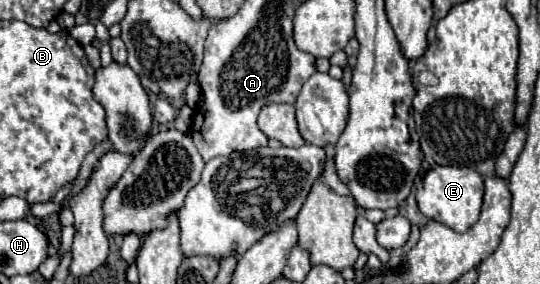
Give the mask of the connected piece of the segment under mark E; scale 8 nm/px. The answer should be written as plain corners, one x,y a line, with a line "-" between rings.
434,166
424,178
424,192
418,200
418,208
424,216
438,220
456,232
468,230
480,216
484,196
484,176
470,168
458,166

